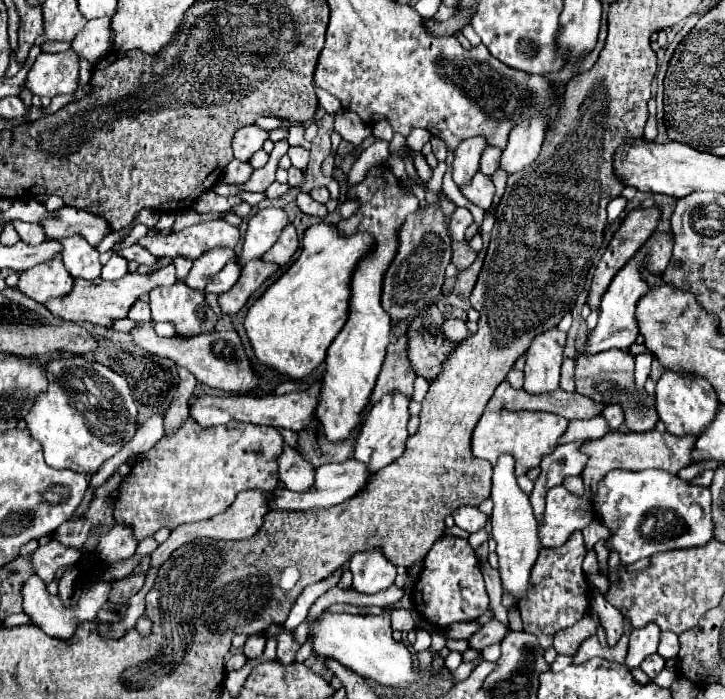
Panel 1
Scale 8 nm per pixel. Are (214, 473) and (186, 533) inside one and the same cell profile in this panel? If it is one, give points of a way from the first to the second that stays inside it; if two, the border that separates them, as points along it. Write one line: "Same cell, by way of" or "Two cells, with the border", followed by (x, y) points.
Two cells, with the border (172, 531), (182, 524), (213, 518), (216, 514), (226, 510), (239, 493), (255, 490), (267, 492), (268, 494)

